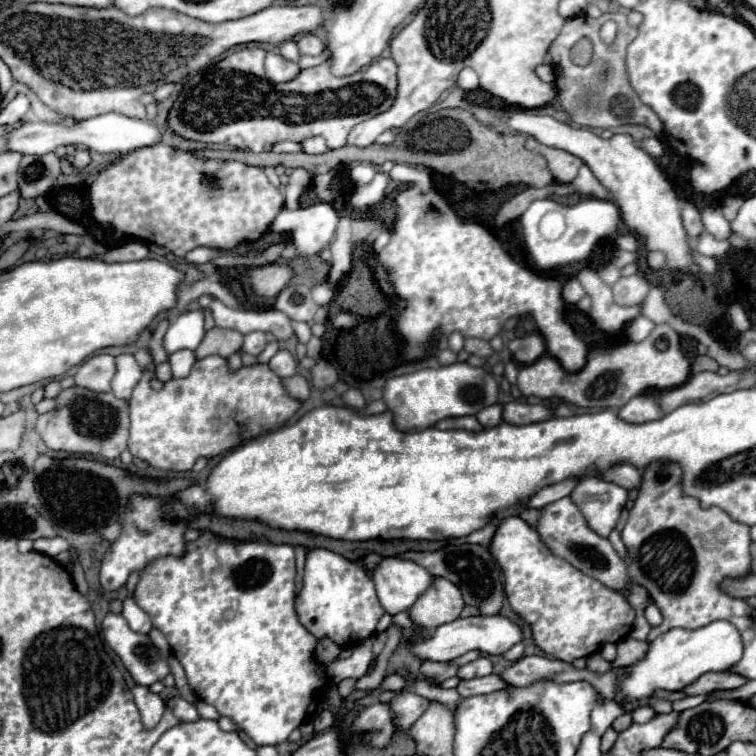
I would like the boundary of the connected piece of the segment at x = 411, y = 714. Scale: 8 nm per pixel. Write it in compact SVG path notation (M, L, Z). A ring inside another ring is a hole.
M404 691L400 697L390 701L390 707L394 711L394 715L398 717L398 727L400 729L408 729L428 707L428 699L416 695L414 691Z

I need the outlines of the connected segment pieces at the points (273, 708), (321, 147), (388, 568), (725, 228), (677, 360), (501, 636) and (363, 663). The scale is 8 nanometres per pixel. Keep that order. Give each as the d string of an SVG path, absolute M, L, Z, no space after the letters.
M204 533L198 541L188 543L188 551L204 551L206 557L202 557L202 563L194 565L190 563L188 567L188 555L182 559L176 557L162 557L152 561L140 575L140 581L136 585L134 591L134 601L152 617L154 627L158 627L164 637L168 639L176 659L182 663L182 667L186 669L186 677L188 683L192 687L192 691L204 699L206 703L214 705L216 711L220 715L230 717L232 721L236 721L236 725L240 725L240 729L244 729L250 739L256 745L276 745L288 739L288 735L306 719L306 707L310 701L314 701L318 697L320 691L320 677L314 673L314 647L318 643L318 639L314 635L310 635L298 621L296 613L294 613L294 595L296 595L296 559L294 559L294 547L292 545L270 545L270 543L262 543L262 541L246 541L246 543L220 543L214 539L212 533Z
M310 137L310 139L302 141L300 145L302 145L304 153L310 153L310 155L322 155L322 153L330 151L330 147L324 143L322 137Z
M384 557L370 575L382 607L392 615L410 609L416 597L434 581L424 567L404 557Z
M706 207L702 211L702 223L704 223L704 229L710 235L714 235L716 239L728 239L732 235L730 223L724 219L724 215L718 207Z
M660 323L652 329L652 333L640 343L622 343L618 347L608 349L590 349L588 363L584 371L576 375L568 375L556 359L550 355L542 355L532 365L524 365L518 373L518 389L524 397L560 397L566 403L574 403L578 407L622 407L632 397L646 389L670 389L682 385L690 375L690 363L680 351L680 333L674 331L668 323Z
M488 615L488 617L468 617L468 619L456 619L452 623L440 625L430 637L426 639L418 639L410 643L410 651L422 659L428 661L450 661L456 659L460 655L464 655L466 651L478 649L486 655L502 655L504 651L508 651L512 645L522 641L522 629L518 623L510 621L508 617L502 615Z
M364 639L352 649L350 657L336 659L334 663L328 665L328 669L326 669L328 679L334 685L338 685L344 679L358 681L360 677L364 677L368 673L370 661L372 661L372 639Z

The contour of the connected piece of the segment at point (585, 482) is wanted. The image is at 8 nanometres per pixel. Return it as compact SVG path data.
M584 477L570 493L570 499L580 507L588 527L598 535L608 537L618 523L628 493L624 487L604 481L602 477Z

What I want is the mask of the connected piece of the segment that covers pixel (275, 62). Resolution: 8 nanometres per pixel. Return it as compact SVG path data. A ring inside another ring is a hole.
M268 53L266 55L266 75L274 83L292 81L298 73L300 73L298 63L288 61L288 59L284 59L282 55L276 55L276 53Z

